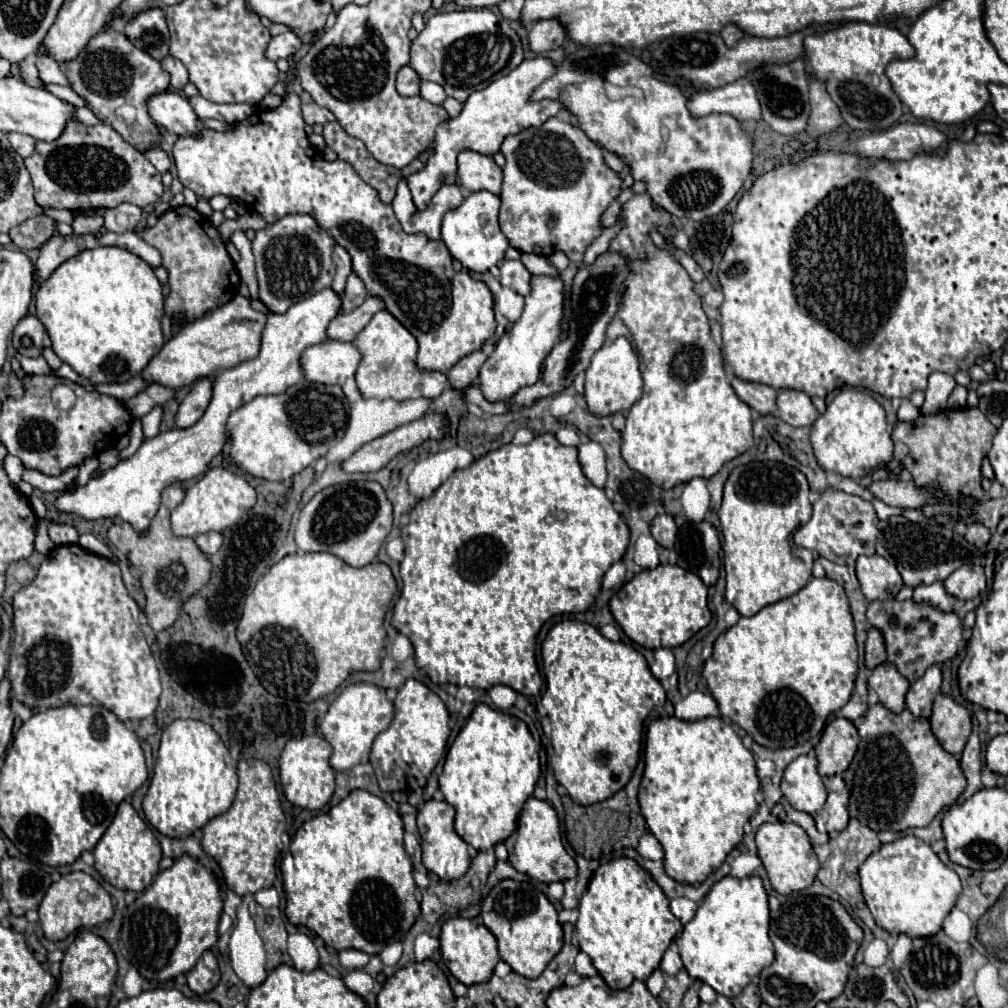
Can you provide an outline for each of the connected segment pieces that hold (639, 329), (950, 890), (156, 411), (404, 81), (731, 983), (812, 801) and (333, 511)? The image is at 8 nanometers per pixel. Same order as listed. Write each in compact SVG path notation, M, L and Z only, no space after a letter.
M634 195L624 203L622 217L624 229L610 243L610 251L628 253L632 257L632 263L630 275L624 285L624 299L620 301L620 309L608 327L608 341L620 335L620 325L628 327L640 353L644 377L644 393L626 415L626 427L622 431L622 457L630 469L644 473L654 485L672 489L680 483L688 483L692 477L710 479L726 461L732 461L734 457L748 451L754 443L752 409L736 397L724 373L722 353L710 335L708 317L702 311L700 297L692 289L694 281L670 251L656 247L648 237L648 233L654 231L656 225L672 227L670 213L664 209L654 209L648 195Z
M904 835L892 843L884 843L876 853L872 853L860 867L860 881L864 899L876 919L876 925L890 931L892 935L906 933L908 937L930 937L932 933L938 933L942 929L944 917L952 911L962 891L960 877L956 875L956 871L948 869L930 849L930 845L914 835Z
M156 405L148 415L142 417L142 425L144 425L144 439L154 437L160 431L160 421L162 421L162 413L164 409L160 405Z
M408 65L402 67L398 71L396 77L396 89L402 97L410 97L410 95L418 95L418 87L420 87L420 77L416 75L414 69L410 69Z
M728 875L710 889L702 905L698 907L696 915L684 925L682 937L676 943L690 977L710 985L716 993L734 999L764 967L768 967L774 961L774 945L768 937L768 927L770 927L770 909L768 909L768 895L764 891L762 879L756 875L744 879L736 879Z
M814 753L794 759L782 777L782 793L790 805L804 813L818 813L826 801L826 787L816 771L818 761Z
M352 481L322 489L300 511L294 537L300 551L326 551L352 567L372 563L392 529L392 503L376 481Z

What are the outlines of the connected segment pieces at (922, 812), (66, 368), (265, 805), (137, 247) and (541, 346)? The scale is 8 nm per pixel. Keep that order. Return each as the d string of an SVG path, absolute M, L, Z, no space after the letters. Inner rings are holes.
M882 703L868 707L860 731L858 753L854 755L850 767L842 773L844 783L850 789L850 815L862 825L874 831L906 831L912 827L926 827L944 807L950 807L966 787L966 777L954 755L942 749L938 739L930 729L928 719L914 717L908 709L902 713L892 713Z
M62 363L62 367L56 371L56 375L58 377L62 377L62 379L70 379L70 381L74 381L74 383L80 383L80 385L84 385L86 389L92 389L92 383L90 381L84 381L70 365L66 365L66 363Z
M242 759L238 763L238 777L240 785L232 807L202 827L202 847L222 867L228 887L244 897L274 883L276 859L282 849L280 837L286 831L286 819L268 763L260 759Z
M134 231L128 233L106 233L98 237L100 245L114 245L114 247L124 247L130 253L138 255L140 259L144 259L150 267L160 267L162 265L162 255L158 253L158 249L154 249L152 245L148 245L146 241L142 241Z
M532 275L530 295L526 295L524 313L498 341L494 353L486 359L480 369L480 391L488 401L504 401L512 397L520 387L534 385L540 377L540 365L544 357L556 345L562 329L560 321L564 315L564 283L558 275Z

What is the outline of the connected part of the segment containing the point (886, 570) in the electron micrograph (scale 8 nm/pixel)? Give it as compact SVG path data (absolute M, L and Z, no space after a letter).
M862 555L856 561L856 577L868 601L894 599L904 585L898 569L880 555Z

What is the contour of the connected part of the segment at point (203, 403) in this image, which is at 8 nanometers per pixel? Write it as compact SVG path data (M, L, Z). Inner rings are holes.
M200 379L192 387L192 391L184 397L184 401L180 403L180 407L176 411L174 425L178 429L186 429L188 425L194 425L204 415L204 409L208 407L208 401L210 401L210 395L212 395L212 381Z

